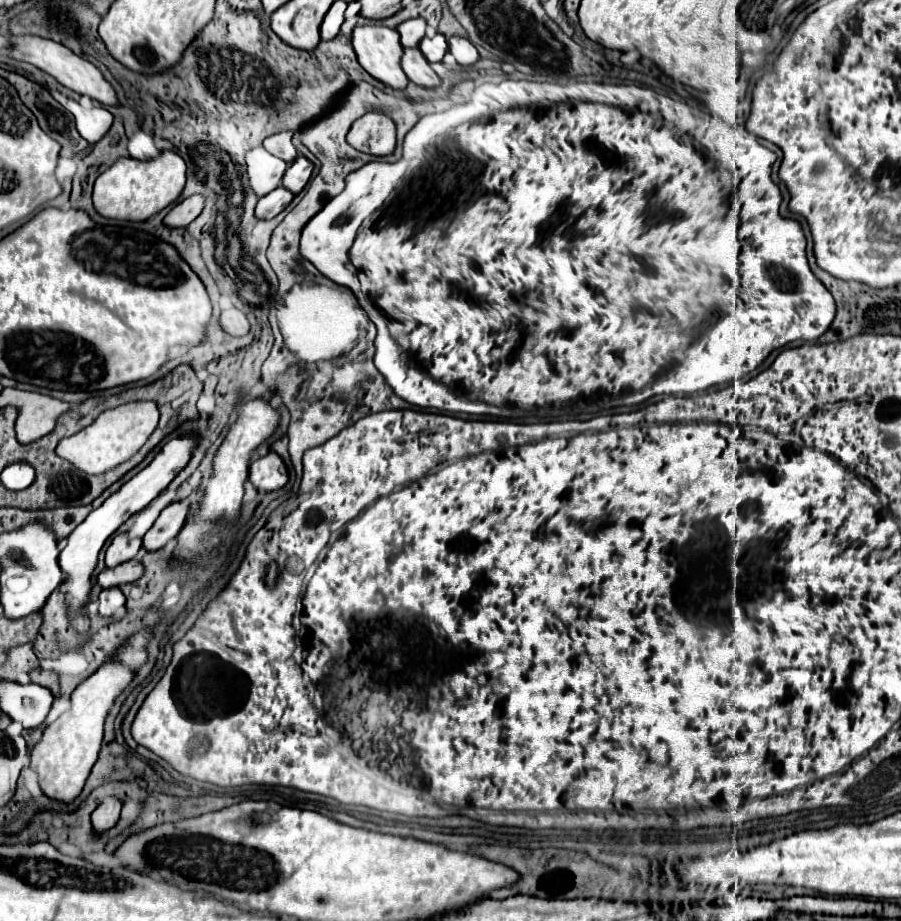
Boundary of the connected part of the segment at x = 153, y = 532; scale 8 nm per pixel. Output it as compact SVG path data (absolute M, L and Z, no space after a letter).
M173 502L167 508L163 508L161 514L159 514L159 518L155 520L155 524L145 534L143 546L149 552L155 552L155 550L163 548L169 540L173 540L179 534L179 530L185 524L187 512L189 512L189 508L183 502Z

